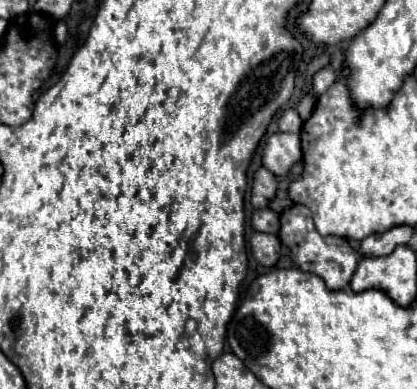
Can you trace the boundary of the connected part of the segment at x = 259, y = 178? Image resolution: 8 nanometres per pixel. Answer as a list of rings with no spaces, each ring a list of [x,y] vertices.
[[[260,167],[254,173],[254,181],[252,181],[252,199],[250,201],[252,201],[254,209],[268,207],[274,193],[276,193],[276,177],[266,167]]]

